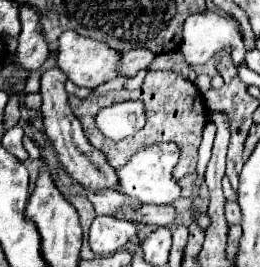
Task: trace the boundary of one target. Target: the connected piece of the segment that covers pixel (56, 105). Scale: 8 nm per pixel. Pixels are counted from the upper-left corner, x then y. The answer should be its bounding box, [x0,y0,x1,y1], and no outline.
[40,68,118,192]

